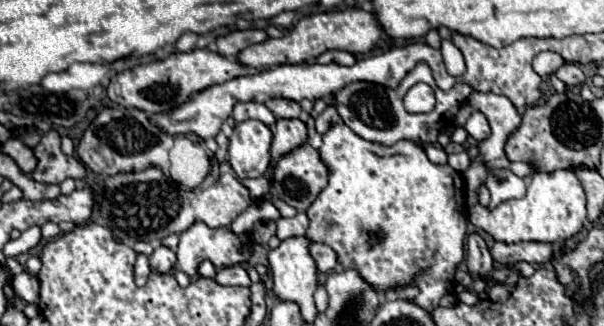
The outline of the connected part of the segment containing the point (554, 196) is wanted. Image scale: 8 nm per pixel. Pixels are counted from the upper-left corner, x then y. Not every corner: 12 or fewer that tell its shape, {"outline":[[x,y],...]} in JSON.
{"outline":[[573,170],[535,172],[525,198],[469,222],[497,242],[567,240],[585,192]]}

